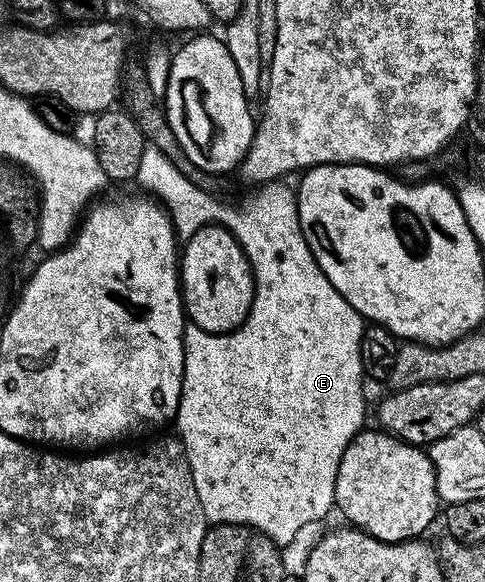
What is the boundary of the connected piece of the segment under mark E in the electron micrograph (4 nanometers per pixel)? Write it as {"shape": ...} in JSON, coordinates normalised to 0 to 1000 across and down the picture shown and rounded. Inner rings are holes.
{"shape":[[[299,251],[295,271],[287,277],[287,297],[280,313],[291,314],[289,326],[305,332],[326,344],[334,356],[348,366],[357,381],[357,395],[365,399],[367,412],[392,411],[412,390],[454,387],[489,409],[489,419],[505,430],[513,454],[522,464],[522,522],[513,541],[495,562],[470,569],[464,576],[427,576],[419,569],[390,565],[381,570],[381,639],[373,656],[373,687],[365,698],[361,722],[363,746],[373,763],[381,766],[386,792],[394,799],[394,820],[402,820],[402,847],[410,847],[410,868],[419,868],[419,881],[433,900],[491,899],[503,905],[524,905],[534,916],[551,921],[561,933],[586,936],[600,930],[600,923],[627,900],[641,895],[664,897],[676,878],[689,876],[687,856],[691,854],[691,820],[699,808],[699,796],[707,787],[709,773],[724,765],[724,758],[755,732],[753,727],[753,665],[744,656],[755,656],[757,646],[744,625],[744,576],[753,570],[755,557],[742,538],[726,527],[713,514],[674,483],[666,462],[649,448],[637,418],[625,407],[616,387],[612,364],[612,338],[602,326],[586,321],[586,313],[565,311],[528,323],[524,335],[513,335],[491,356],[472,349],[454,349],[439,335],[429,335],[423,321],[404,321],[344,277],[340,265],[328,256]]]}

